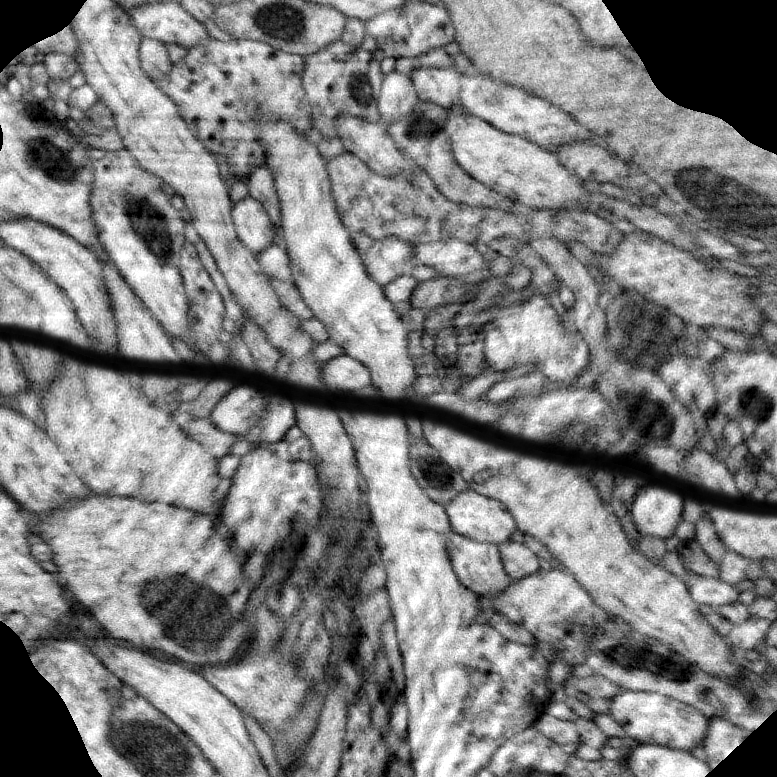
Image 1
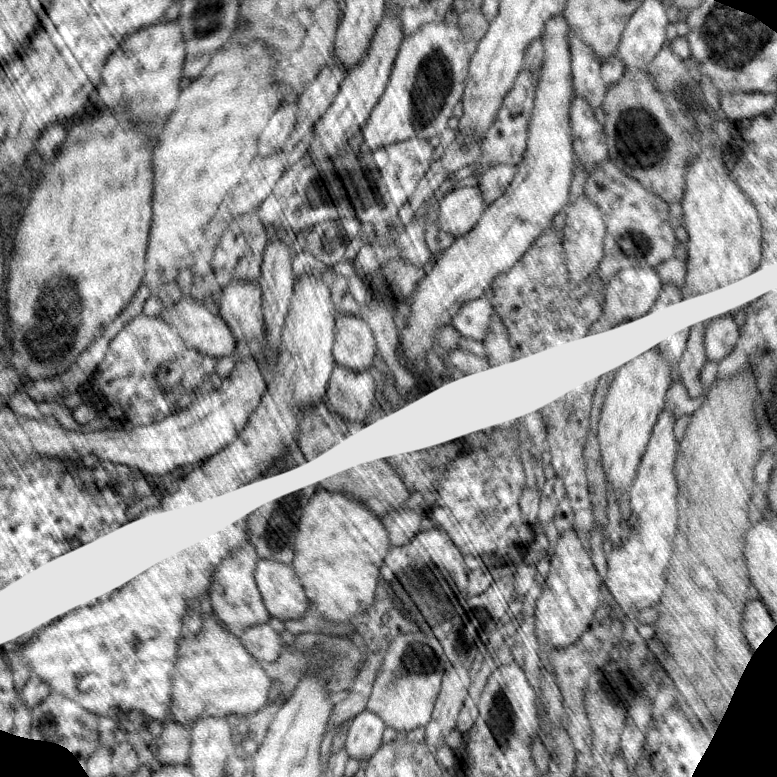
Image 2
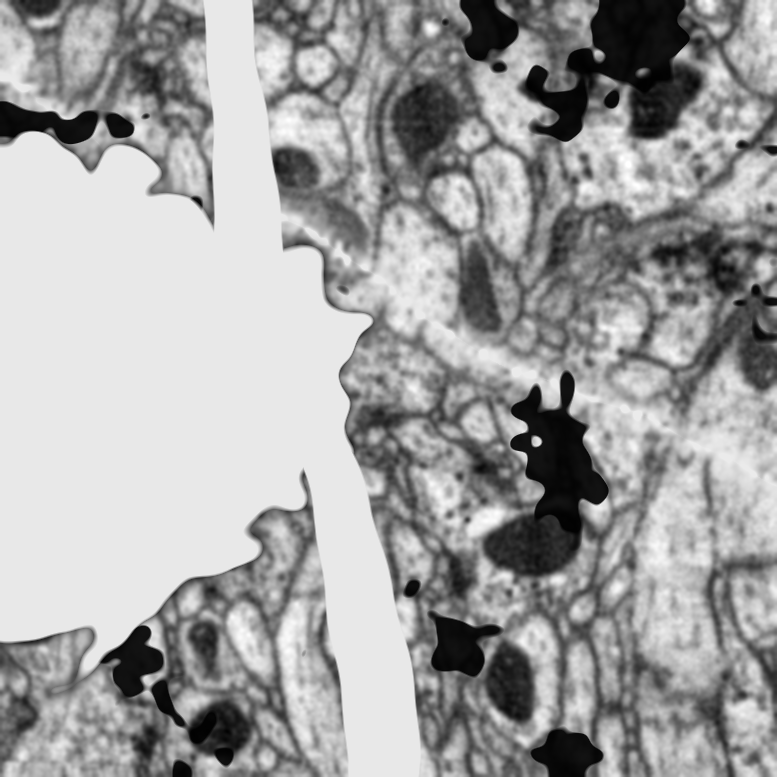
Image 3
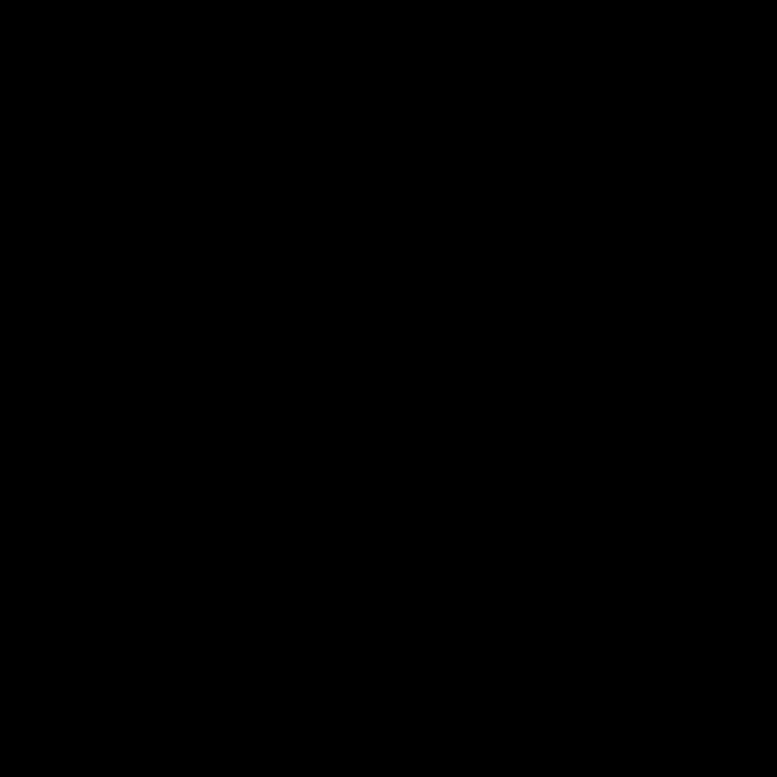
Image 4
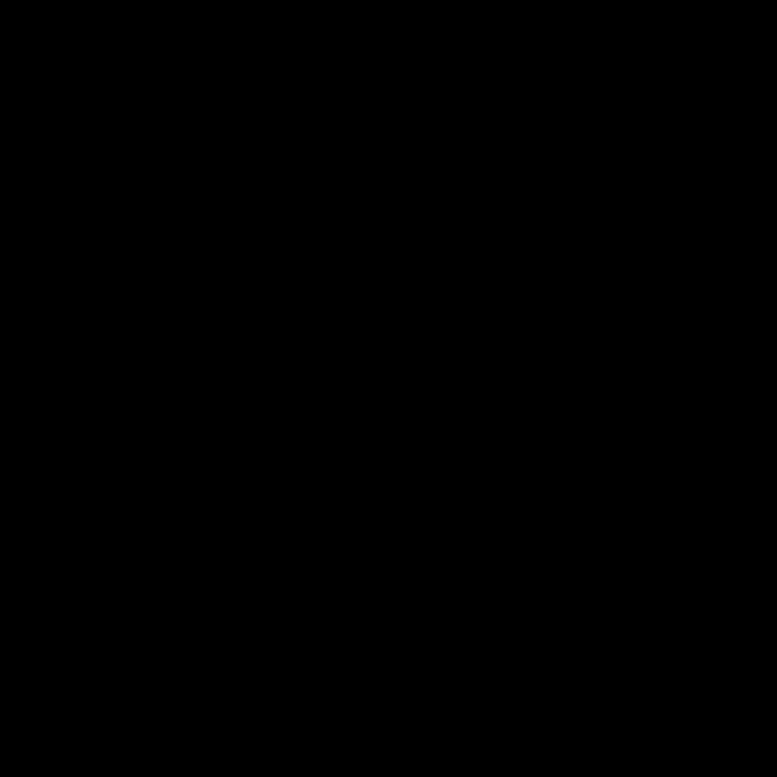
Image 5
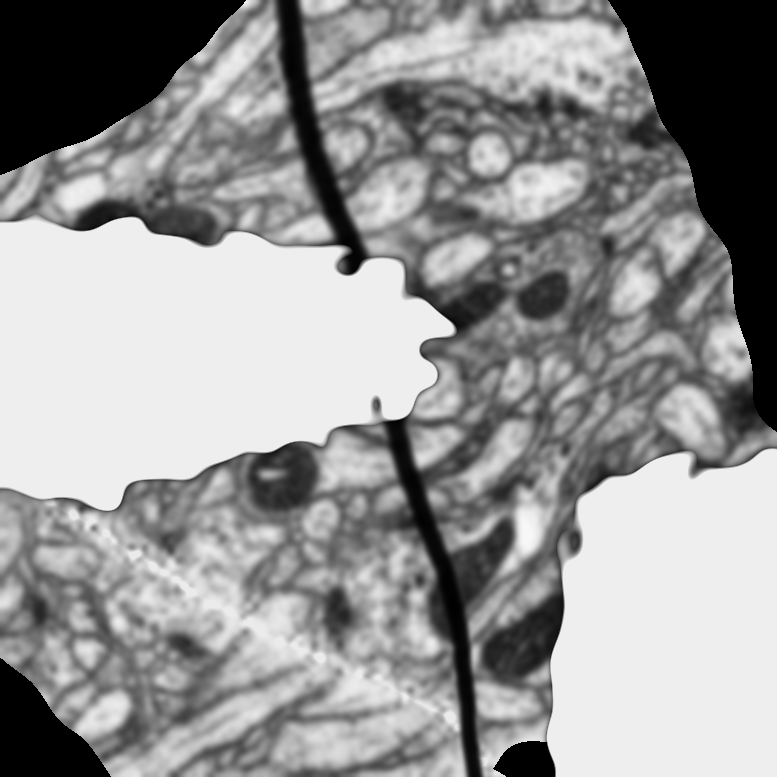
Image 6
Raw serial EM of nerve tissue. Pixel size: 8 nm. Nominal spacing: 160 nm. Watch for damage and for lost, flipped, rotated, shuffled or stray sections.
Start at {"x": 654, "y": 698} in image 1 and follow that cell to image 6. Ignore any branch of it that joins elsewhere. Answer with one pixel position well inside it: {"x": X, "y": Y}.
{"x": 635, "y": 286}

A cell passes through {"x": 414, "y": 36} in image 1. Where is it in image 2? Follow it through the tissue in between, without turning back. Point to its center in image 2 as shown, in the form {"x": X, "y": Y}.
{"x": 719, "y": 337}

